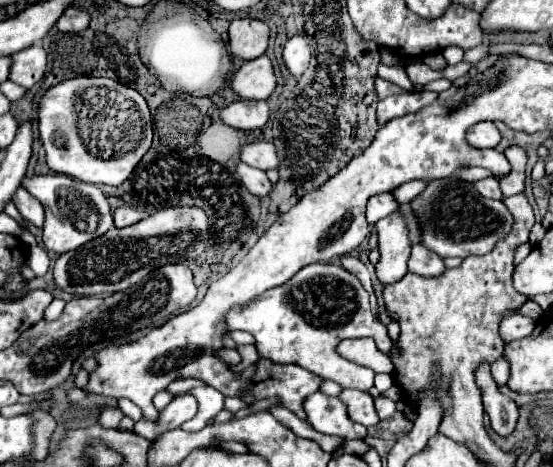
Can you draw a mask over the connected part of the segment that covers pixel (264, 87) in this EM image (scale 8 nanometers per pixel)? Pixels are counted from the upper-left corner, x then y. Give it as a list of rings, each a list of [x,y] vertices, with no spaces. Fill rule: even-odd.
[[[267,55],[245,61],[229,79],[231,89],[241,99],[267,99],[275,91],[275,71]]]

